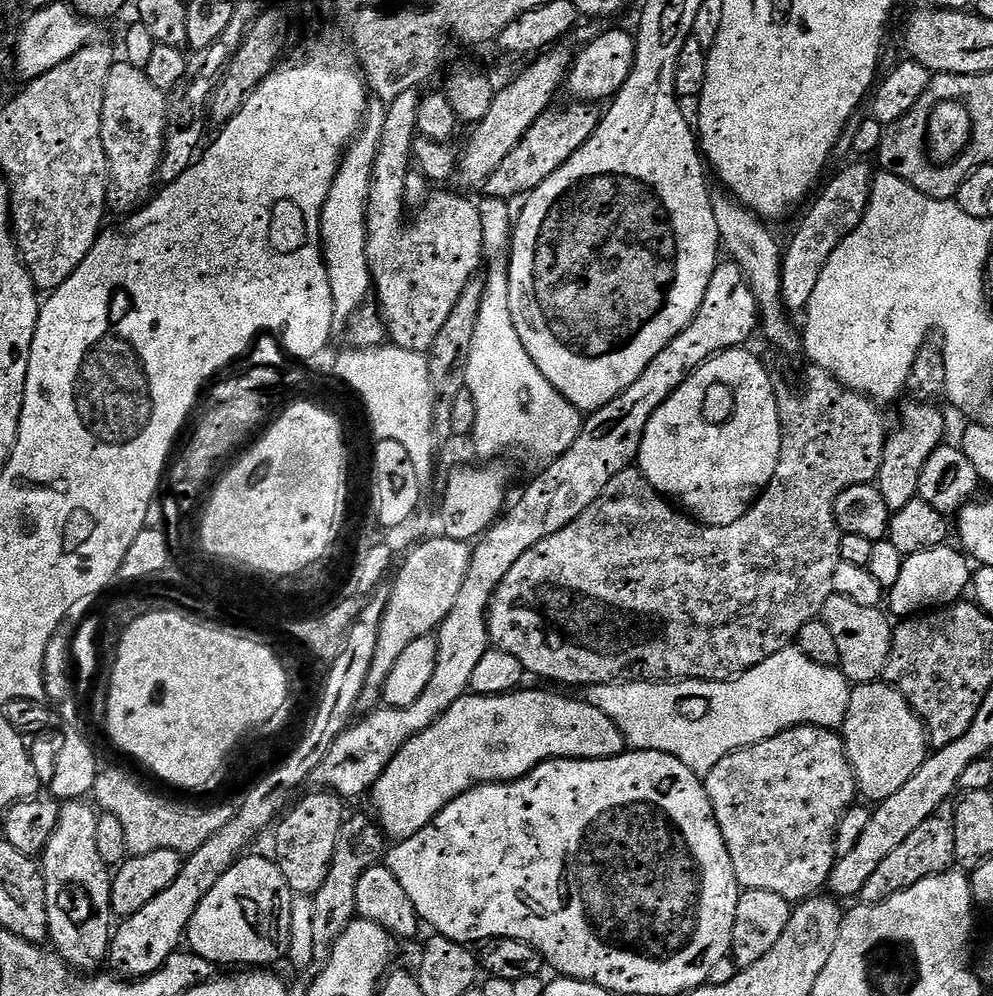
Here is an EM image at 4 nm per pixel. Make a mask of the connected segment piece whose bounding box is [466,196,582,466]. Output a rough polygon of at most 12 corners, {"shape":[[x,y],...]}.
{"shape":[[478,207],[488,276],[466,366],[484,456],[544,466],[582,414],[534,366],[508,293],[514,212]]}

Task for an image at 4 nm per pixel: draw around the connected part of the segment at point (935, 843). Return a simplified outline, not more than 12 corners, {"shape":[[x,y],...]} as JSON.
{"shape":[[955,803],[938,806],[858,897],[881,904],[949,871]]}

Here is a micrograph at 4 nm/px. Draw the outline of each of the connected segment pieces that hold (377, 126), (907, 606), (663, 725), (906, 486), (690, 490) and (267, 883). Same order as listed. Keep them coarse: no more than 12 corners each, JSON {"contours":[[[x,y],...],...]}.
{"contours":[[[368,102],[324,203],[333,333],[373,291],[368,191],[386,108]],[[952,546],[905,556],[886,596],[912,618],[957,603],[969,557]],[[783,648],[731,680],[585,687],[637,752],[706,778],[797,724],[839,729],[839,667]],[[908,398],[878,477],[892,512],[919,497],[946,440],[944,412]],[[747,347],[654,410],[638,467],[702,524],[774,478],[776,384]],[[245,855],[202,898],[186,944],[212,964],[276,966],[293,890]]]}

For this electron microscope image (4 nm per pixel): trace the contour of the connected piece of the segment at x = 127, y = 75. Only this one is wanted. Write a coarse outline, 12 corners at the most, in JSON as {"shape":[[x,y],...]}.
{"shape":[[113,63],[102,102],[108,204],[147,204],[169,97]]}

